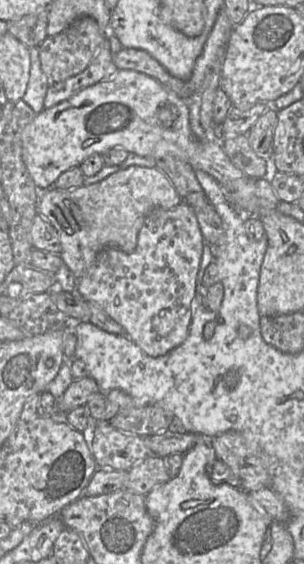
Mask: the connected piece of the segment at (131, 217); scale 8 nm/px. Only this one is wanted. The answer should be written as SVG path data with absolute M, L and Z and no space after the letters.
M132 165L89 186L82 185L71 190L60 190L53 186L42 191L39 194L37 213L57 230L60 236L62 261L74 276L80 279L87 274L96 256L103 249L116 248L125 253L132 253L137 245L139 231L149 214L155 209L172 209L182 201L169 179L158 168Z

